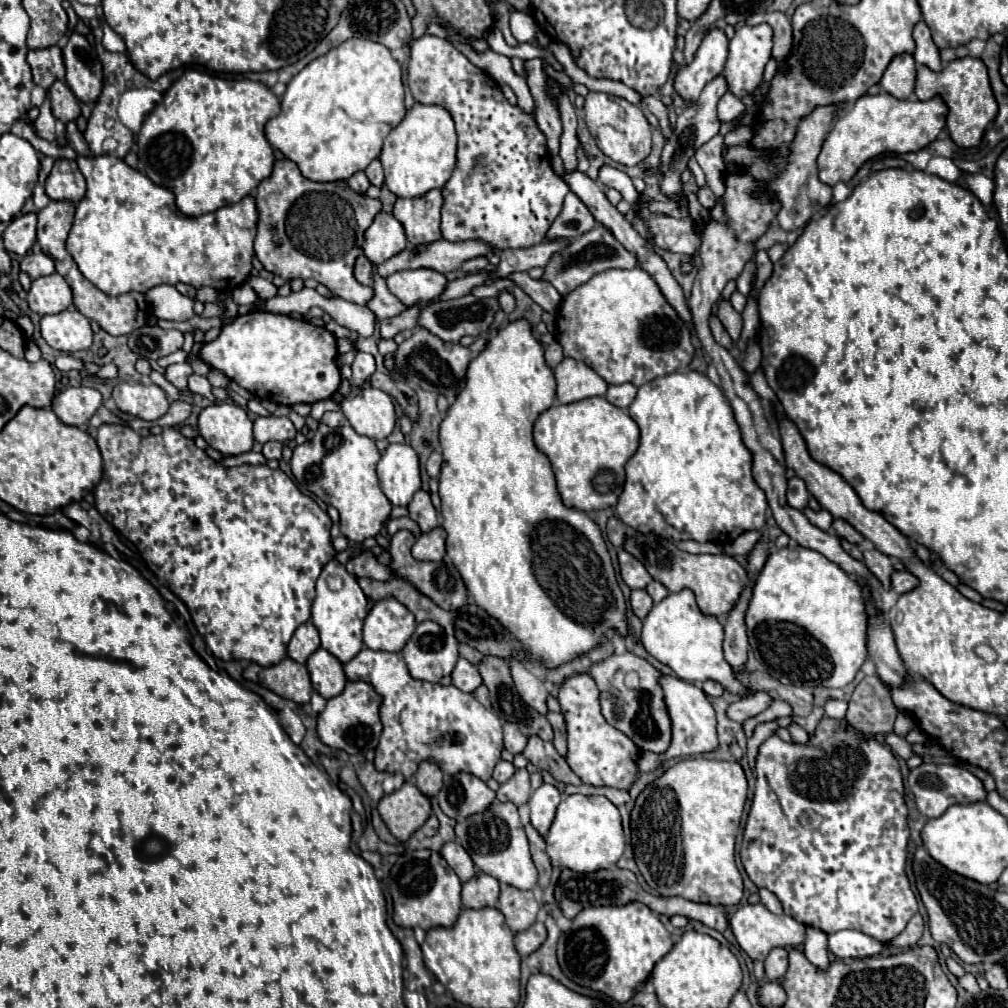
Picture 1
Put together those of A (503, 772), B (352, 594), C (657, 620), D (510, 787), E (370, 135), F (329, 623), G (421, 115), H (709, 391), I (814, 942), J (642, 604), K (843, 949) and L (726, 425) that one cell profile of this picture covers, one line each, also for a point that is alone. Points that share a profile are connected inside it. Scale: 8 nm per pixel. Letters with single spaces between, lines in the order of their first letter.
A
B F
C
D
E
G
H L
I
J
K

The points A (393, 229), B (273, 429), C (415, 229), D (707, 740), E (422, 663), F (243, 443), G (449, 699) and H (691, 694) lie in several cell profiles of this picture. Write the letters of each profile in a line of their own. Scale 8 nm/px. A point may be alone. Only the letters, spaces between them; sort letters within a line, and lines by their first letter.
A
B
C
D H
E
F
G

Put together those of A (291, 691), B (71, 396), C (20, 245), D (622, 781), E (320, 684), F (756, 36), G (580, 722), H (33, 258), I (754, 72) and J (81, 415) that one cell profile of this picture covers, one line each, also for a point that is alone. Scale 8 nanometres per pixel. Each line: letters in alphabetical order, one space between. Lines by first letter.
A
B J
C
D G
E
F I
H

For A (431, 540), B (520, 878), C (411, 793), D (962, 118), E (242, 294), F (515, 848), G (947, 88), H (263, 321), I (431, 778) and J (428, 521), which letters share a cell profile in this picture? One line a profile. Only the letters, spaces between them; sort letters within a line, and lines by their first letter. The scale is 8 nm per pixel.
A
B F
C
D G
E
H
I
J

